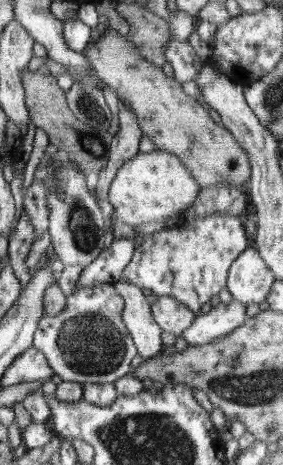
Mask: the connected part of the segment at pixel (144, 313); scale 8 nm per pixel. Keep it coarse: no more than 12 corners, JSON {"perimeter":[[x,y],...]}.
{"perimeter":[[114,282],[143,361],[161,354],[161,326],[137,285]]}

